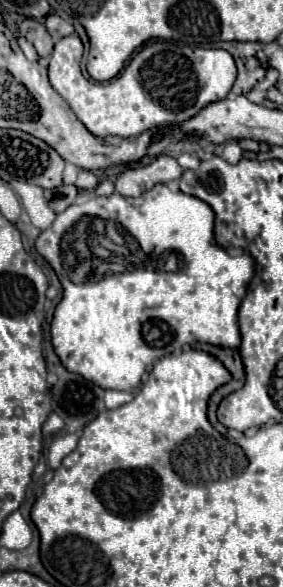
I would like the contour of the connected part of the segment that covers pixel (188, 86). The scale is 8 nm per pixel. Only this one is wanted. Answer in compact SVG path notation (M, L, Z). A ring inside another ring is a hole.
M70 34L70 36L58 40L54 46L54 52L50 56L48 78L50 78L52 88L68 102L68 106L74 110L78 120L98 138L106 138L106 136L132 138L132 136L138 136L160 124L186 122L192 116L196 116L210 102L224 100L236 80L236 62L234 62L232 54L222 48L188 48L184 44L158 40L158 42L146 44L130 60L130 64L125 67L124 72L105 82L96 82L82 76L80 63L83 52L84 45L76 34Z

